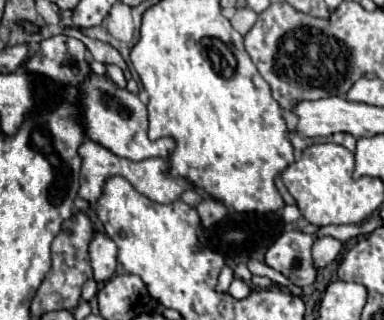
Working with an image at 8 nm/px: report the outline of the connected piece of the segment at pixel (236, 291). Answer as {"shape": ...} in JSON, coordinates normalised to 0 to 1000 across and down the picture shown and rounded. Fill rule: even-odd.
{"shape":[[[609,872],[594,916],[609,928],[609,934],[641,934],[651,922],[651,897],[630,878],[630,872]]]}

